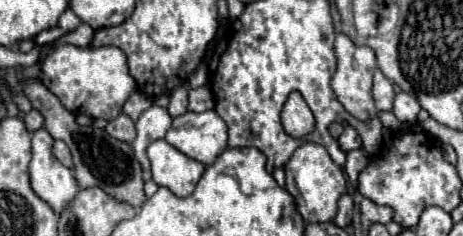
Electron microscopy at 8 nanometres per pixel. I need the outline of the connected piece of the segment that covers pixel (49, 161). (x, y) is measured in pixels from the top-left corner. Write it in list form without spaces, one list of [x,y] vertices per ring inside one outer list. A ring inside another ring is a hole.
[[[46,129],[32,133],[30,185],[40,199],[60,213],[76,197],[78,183],[74,181],[74,173],[52,155],[52,143],[54,139]]]

